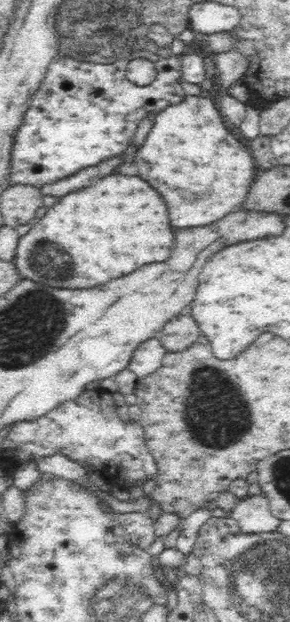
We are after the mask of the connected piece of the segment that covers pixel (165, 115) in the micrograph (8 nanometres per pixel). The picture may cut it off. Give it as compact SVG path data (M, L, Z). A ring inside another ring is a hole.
M184 97L180 103L170 105L156 114L152 131L138 148L138 157L134 157L134 163L138 167L138 175L164 197L172 227L210 225L246 201L250 183L254 181L259 168L254 167L254 157L236 139L236 135L230 133L230 129L224 125L216 102L208 97Z

